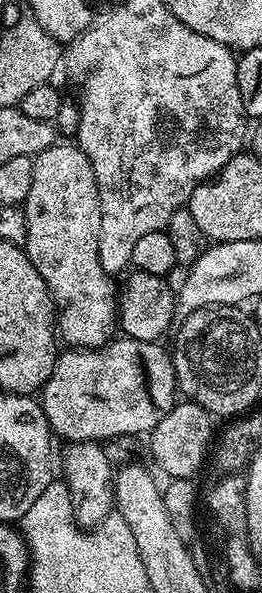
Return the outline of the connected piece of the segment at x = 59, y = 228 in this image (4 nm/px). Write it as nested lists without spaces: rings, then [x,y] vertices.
[[[58,141],[54,146],[44,149],[38,155],[33,156],[34,168],[32,169],[32,189],[28,189],[28,197],[24,204],[26,213],[26,242],[24,250],[26,256],[32,261],[32,265],[36,265],[36,269],[40,273],[40,277],[44,277],[44,285],[48,285],[50,295],[54,299],[56,308],[56,331],[63,340],[67,339],[71,348],[96,348],[104,347],[110,340],[113,340],[118,327],[118,291],[116,290],[115,280],[100,265],[100,257],[98,256],[98,242],[100,241],[100,201],[98,200],[98,186],[96,185],[96,177],[92,165],[88,161],[88,157],[81,149],[70,141]]]

